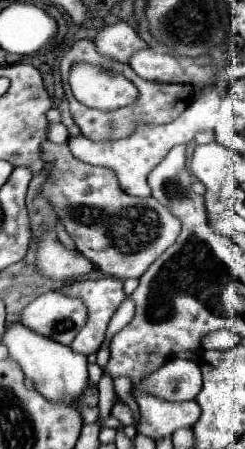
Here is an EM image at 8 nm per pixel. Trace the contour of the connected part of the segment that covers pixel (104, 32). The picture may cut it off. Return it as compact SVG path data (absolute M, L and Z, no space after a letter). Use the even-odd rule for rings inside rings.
M117 19L111 25L105 25L95 35L95 43L99 45L99 53L115 57L117 61L127 63L127 57L135 53L135 49L147 47L145 41L139 37L135 27L125 19Z

